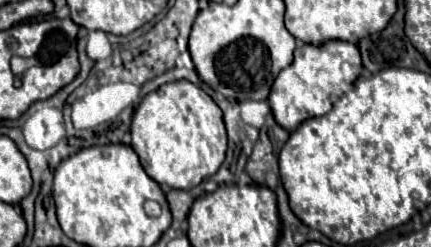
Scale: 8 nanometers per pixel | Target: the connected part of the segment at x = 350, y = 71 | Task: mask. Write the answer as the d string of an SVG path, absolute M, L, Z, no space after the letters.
M329 40L317 48L305 42L297 42L295 58L291 66L287 66L285 70L277 74L271 86L271 94L267 98L273 110L275 122L285 130L293 130L307 118L327 114L333 106L333 100L351 90L361 70L363 70L363 64L361 64L361 56L355 44Z

